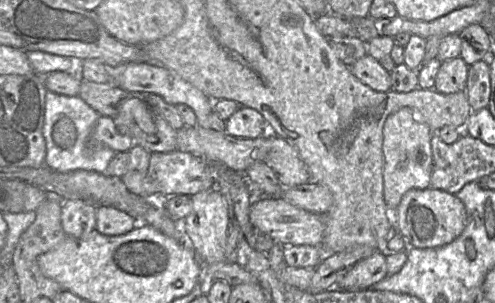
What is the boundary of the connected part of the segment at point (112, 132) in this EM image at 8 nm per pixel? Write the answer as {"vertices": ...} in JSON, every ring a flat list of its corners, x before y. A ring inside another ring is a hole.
{"vertices":[[100,116,86,143,90,152,110,148,115,152,128,152,134,147,133,140,118,132,114,118]]}

